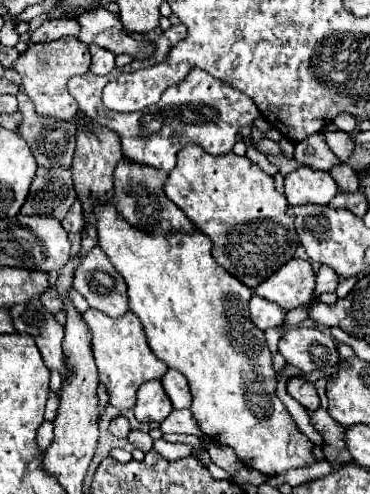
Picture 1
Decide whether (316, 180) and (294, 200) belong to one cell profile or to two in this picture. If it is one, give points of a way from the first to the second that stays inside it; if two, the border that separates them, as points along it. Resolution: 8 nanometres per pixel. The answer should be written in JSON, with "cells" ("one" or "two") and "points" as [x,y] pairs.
{"cells":"one","points":[[304,189]]}

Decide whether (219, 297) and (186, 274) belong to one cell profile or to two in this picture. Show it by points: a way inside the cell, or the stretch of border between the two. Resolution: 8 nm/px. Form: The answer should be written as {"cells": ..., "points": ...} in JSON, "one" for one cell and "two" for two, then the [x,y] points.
{"cells":"one","points":[[211,295]]}

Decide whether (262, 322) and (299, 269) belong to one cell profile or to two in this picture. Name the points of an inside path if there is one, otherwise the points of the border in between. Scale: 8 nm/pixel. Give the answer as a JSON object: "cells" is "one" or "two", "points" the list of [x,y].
{"cells":"two","points":[[254,294],[258,294],[261,298],[265,298],[265,300],[277,303],[288,311]]}

